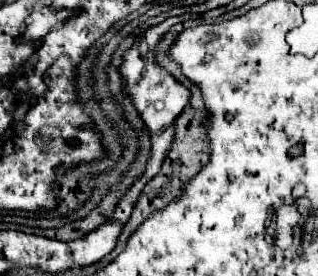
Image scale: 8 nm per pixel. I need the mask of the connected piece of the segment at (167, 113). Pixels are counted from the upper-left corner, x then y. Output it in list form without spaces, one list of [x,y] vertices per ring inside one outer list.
[[[165,19],[163,23],[151,27],[145,37],[137,39],[135,45],[129,49],[127,57],[125,57],[125,63],[121,65],[121,75],[125,79],[125,91],[131,95],[133,103],[135,103],[135,109],[139,111],[141,119],[145,121],[145,125],[149,127],[151,131],[151,145],[153,145],[153,153],[151,153],[151,161],[147,165],[147,171],[145,175],[129,189],[129,193],[121,199],[119,203],[119,209],[121,209],[121,215],[117,219],[111,219],[109,223],[115,223],[115,225],[125,225],[127,223],[127,215],[131,213],[133,205],[137,203],[143,187],[159,173],[171,145],[173,145],[173,137],[175,137],[175,119],[181,115],[181,111],[185,109],[185,105],[189,103],[191,99],[191,91],[187,87],[183,87],[169,71],[165,71],[161,65],[157,65],[155,61],[155,47],[157,43],[165,37],[165,33],[169,31],[169,19]]]

